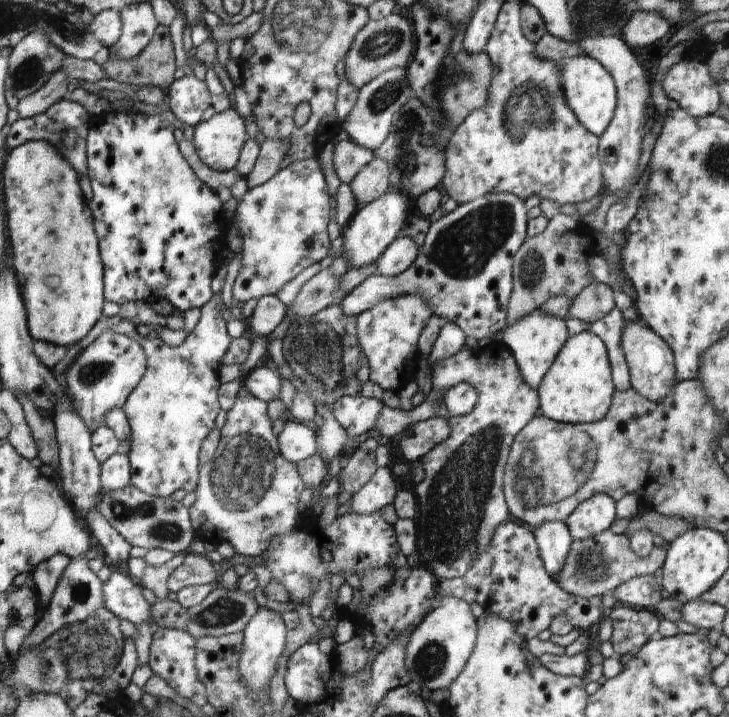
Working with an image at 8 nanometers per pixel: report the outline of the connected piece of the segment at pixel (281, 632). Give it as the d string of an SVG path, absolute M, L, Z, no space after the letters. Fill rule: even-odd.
M258 606L257 613L246 623L242 632L243 645L239 658L239 675L245 678L245 683L252 692L261 693L266 687L269 688L276 662L282 656L288 631L282 617L268 607Z

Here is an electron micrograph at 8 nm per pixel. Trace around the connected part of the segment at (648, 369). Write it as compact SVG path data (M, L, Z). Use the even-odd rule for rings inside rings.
M628 324L623 328L623 351L630 369L631 388L648 400L663 401L678 384L675 373L675 358L670 347L650 327Z

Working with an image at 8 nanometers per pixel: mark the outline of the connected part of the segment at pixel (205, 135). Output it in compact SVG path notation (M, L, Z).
M230 107L194 127L191 139L197 155L215 171L229 171L239 162L247 142L244 119Z

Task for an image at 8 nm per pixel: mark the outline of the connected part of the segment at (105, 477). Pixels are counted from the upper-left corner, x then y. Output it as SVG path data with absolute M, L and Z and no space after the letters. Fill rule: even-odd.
M117 451L110 459L100 463L100 482L102 493L120 490L130 485L131 474L129 456Z

